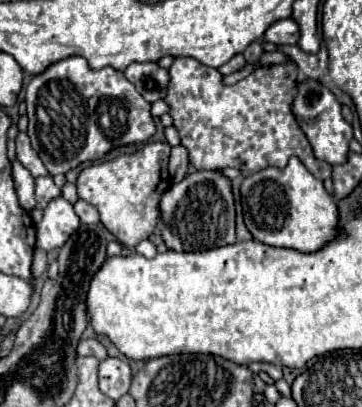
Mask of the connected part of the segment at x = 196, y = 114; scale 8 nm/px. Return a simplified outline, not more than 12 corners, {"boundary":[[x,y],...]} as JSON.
{"boundary":[[175,59],[165,101],[195,169],[281,169],[317,179],[291,113],[297,65],[235,85]]}

